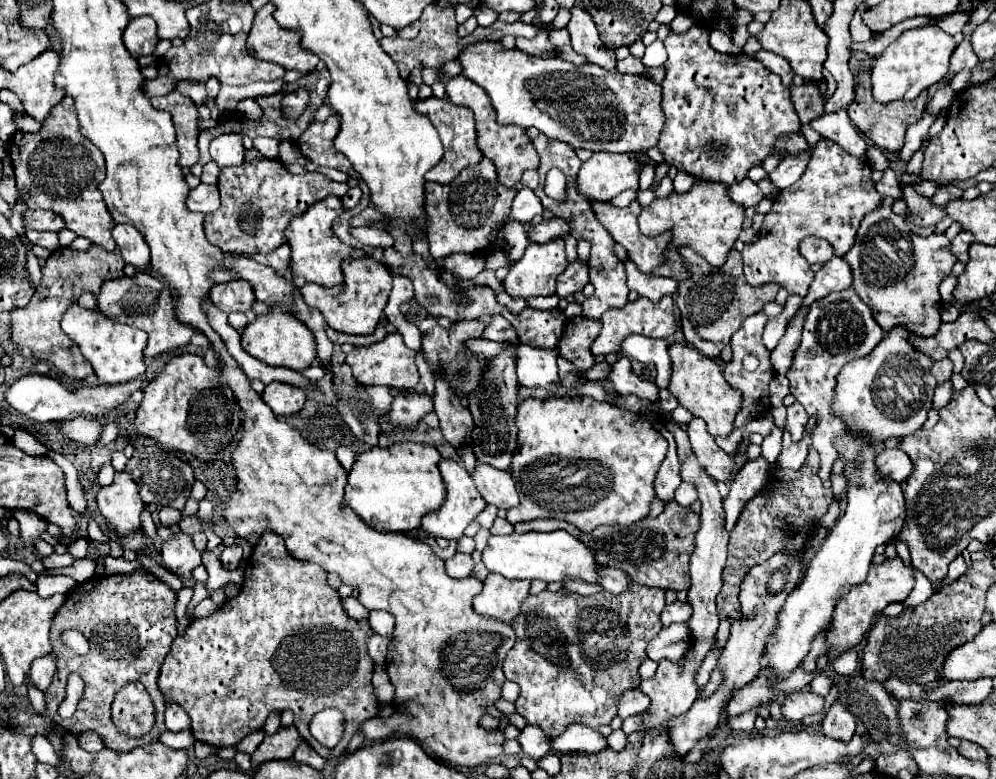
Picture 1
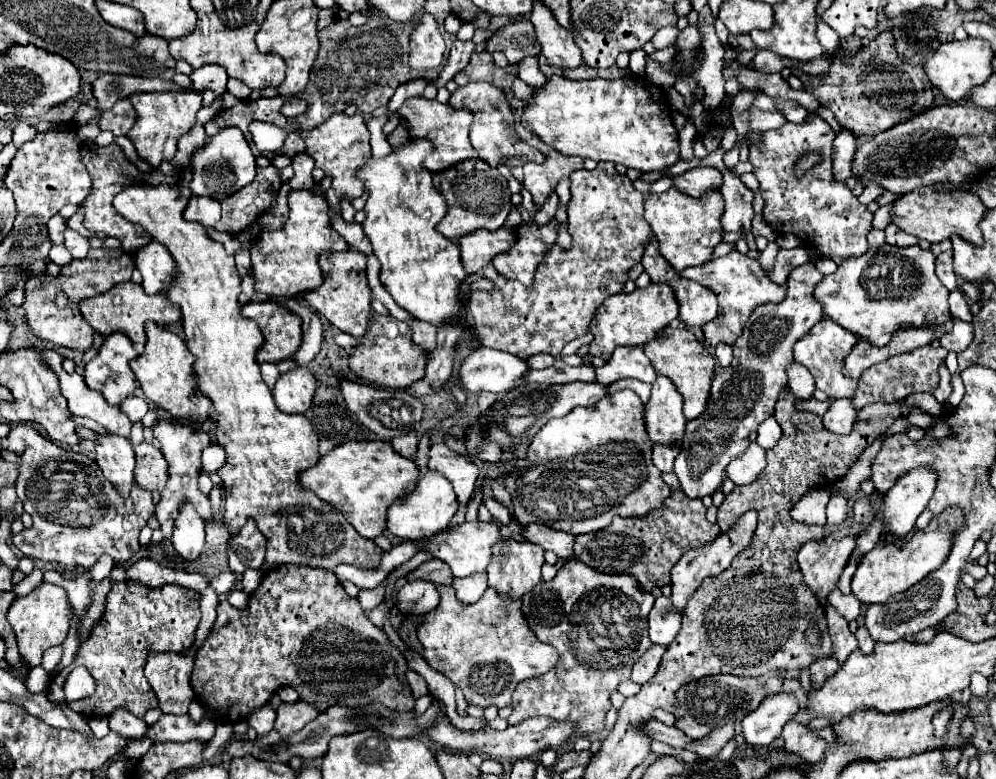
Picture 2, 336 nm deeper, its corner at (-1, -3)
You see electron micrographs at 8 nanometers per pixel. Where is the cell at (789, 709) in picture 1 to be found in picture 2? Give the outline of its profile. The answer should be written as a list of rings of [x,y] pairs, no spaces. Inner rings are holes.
[[[771,695],[761,701],[761,705],[751,711],[743,721],[741,729],[751,747],[769,745],[781,735],[781,729],[787,721],[795,719],[799,711],[799,701],[795,695]]]

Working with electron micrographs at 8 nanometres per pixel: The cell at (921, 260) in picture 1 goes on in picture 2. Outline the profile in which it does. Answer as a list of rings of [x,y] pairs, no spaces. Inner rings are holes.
[[[879,245],[859,257],[847,257],[833,275],[823,277],[813,291],[825,305],[825,315],[857,337],[883,347],[903,327],[943,325],[949,317],[949,289],[935,275],[935,255],[919,245]]]

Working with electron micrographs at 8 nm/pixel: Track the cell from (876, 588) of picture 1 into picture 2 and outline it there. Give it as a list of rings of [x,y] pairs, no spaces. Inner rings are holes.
[[[953,507],[953,511],[945,511],[945,515],[933,517],[931,523],[923,531],[917,531],[903,547],[897,547],[895,543],[877,545],[875,549],[863,555],[853,575],[853,581],[851,581],[853,595],[863,605],[873,605],[873,603],[885,603],[889,597],[907,591],[911,585],[923,579],[929,571],[935,571],[937,567],[941,567],[941,563],[949,555],[949,547],[951,547],[949,535],[957,527],[961,527],[961,511]]]

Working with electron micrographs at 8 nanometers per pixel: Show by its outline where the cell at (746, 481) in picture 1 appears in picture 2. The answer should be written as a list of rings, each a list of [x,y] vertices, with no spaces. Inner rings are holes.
[[[749,509],[747,513],[743,513],[729,531],[717,535],[715,541],[711,543],[705,543],[703,547],[697,547],[697,549],[691,549],[687,551],[679,561],[677,565],[673,567],[671,571],[671,589],[673,589],[673,603],[677,605],[677,609],[683,609],[687,599],[693,595],[693,591],[697,591],[697,587],[701,585],[701,581],[705,577],[715,577],[719,573],[723,573],[729,565],[731,565],[731,559],[737,557],[743,549],[747,549],[751,545],[751,539],[753,539],[753,533],[755,533],[755,527],[757,527],[757,511],[755,509]]]

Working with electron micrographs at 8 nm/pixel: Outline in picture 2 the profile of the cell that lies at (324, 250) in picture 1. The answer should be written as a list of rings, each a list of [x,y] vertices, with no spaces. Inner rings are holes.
[[[291,191],[287,223],[283,225],[283,229],[275,231],[275,233],[259,233],[257,247],[261,247],[261,251],[253,251],[253,255],[251,255],[251,265],[253,265],[251,277],[255,279],[255,291],[265,293],[269,297],[283,297],[283,299],[295,297],[297,293],[313,291],[323,283],[323,273],[319,267],[319,255],[323,251],[347,251],[349,249],[345,239],[341,239],[341,235],[337,235],[337,231],[331,227],[329,205],[325,201],[325,195],[313,193],[313,191]]]

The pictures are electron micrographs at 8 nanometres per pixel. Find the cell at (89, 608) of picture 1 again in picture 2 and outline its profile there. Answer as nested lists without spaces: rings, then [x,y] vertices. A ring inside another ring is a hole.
[[[135,581],[113,583],[105,615],[93,627],[89,639],[81,643],[73,663],[53,677],[47,689],[47,699],[55,703],[65,701],[63,683],[71,669],[83,665],[95,679],[95,693],[87,699],[69,703],[69,707],[75,709],[77,705],[75,711],[85,717],[107,717],[121,707],[141,719],[147,709],[157,707],[157,697],[143,675],[145,661],[149,653],[183,653],[193,645],[195,631],[201,619],[199,599],[201,595],[197,591],[179,585],[163,585],[151,589]]]

